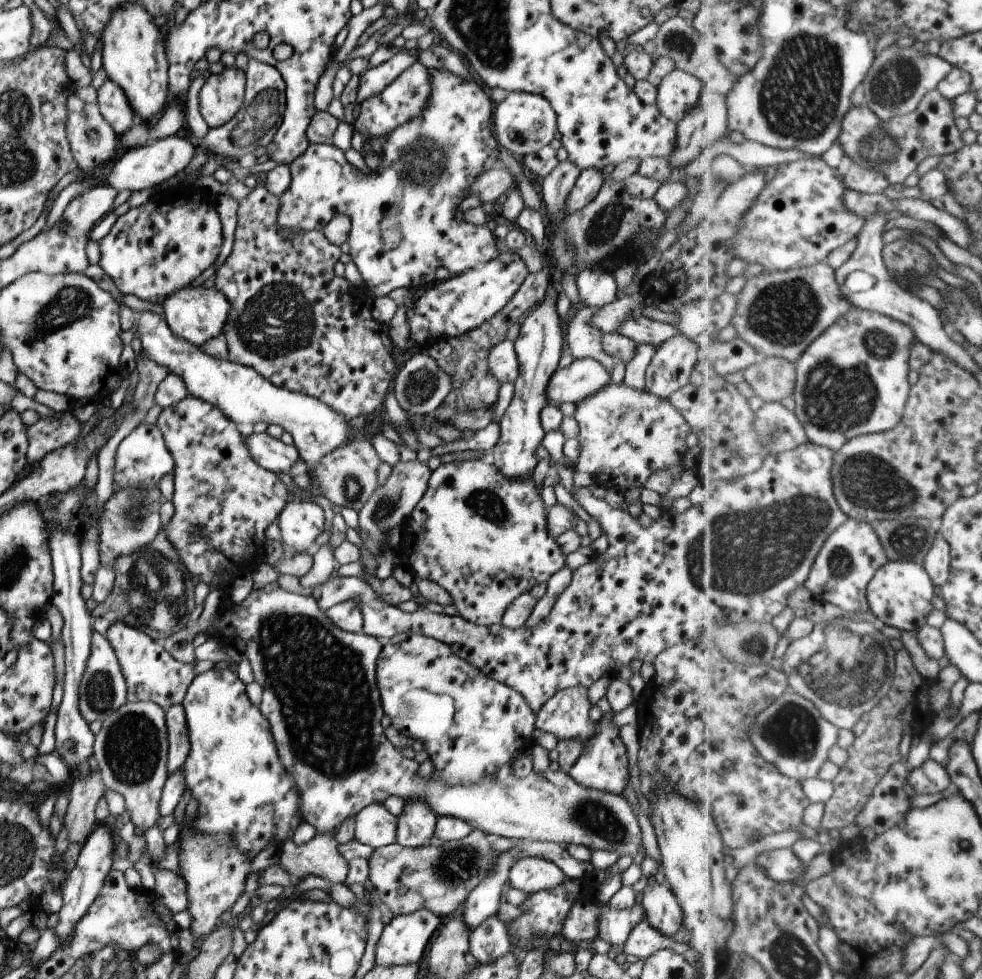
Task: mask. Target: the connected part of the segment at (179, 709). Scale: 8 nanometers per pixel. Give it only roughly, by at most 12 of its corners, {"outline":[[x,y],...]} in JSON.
{"outline":[[182,704],[165,712],[167,776],[179,770],[190,748]]}

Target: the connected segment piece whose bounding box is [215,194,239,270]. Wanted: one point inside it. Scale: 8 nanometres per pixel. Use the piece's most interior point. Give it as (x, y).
(226, 205)

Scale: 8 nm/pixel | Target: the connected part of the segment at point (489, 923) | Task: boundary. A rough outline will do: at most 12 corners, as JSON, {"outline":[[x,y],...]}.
{"outline":[[490,916],[469,935],[469,953],[490,963],[512,952],[507,928]]}

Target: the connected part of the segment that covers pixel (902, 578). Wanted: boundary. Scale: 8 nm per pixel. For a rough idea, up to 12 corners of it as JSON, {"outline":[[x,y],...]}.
{"outline":[[890,561],[869,587],[878,623],[918,634],[940,607],[926,566]]}

